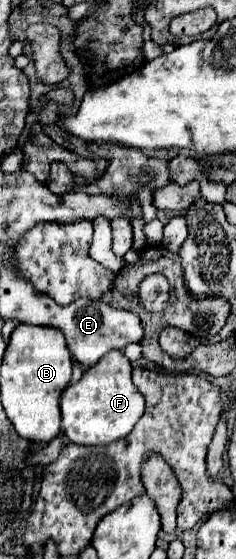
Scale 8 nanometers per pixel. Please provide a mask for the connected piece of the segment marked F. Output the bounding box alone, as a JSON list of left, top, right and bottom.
[60,352,144,446]

